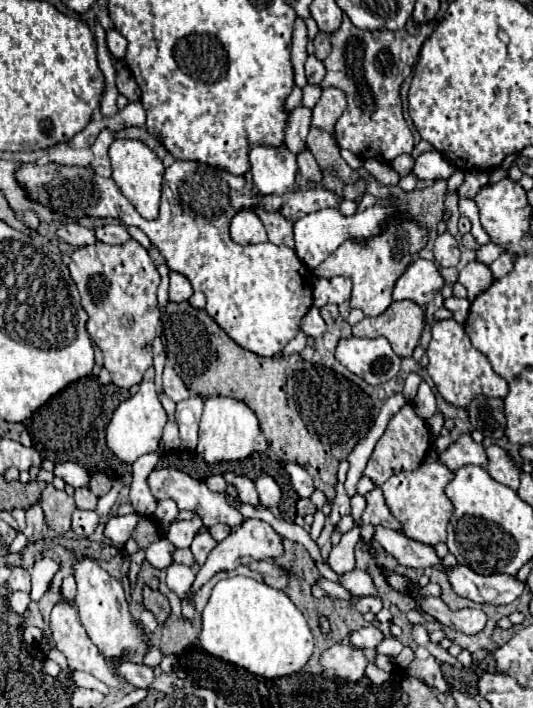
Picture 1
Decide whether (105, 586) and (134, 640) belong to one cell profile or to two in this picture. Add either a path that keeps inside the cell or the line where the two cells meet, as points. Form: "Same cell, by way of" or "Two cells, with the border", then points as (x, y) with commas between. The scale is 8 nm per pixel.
Same cell, by way of (124, 628)

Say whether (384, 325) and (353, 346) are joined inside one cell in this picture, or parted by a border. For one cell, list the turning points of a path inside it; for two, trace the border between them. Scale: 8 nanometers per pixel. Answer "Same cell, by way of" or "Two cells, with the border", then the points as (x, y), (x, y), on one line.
Two cells, with the border (353, 336), (361, 338), (385, 337), (390, 342), (390, 345), (392, 346), (392, 349), (396, 352), (396, 355), (399, 355), (401, 359)

